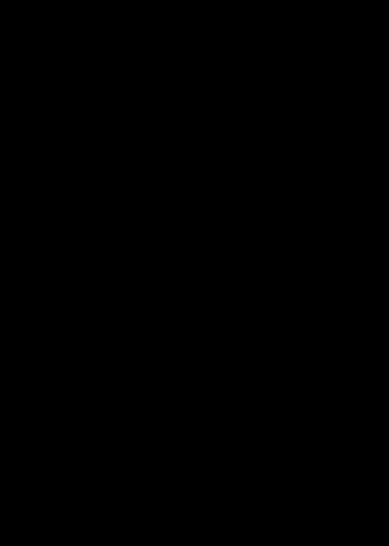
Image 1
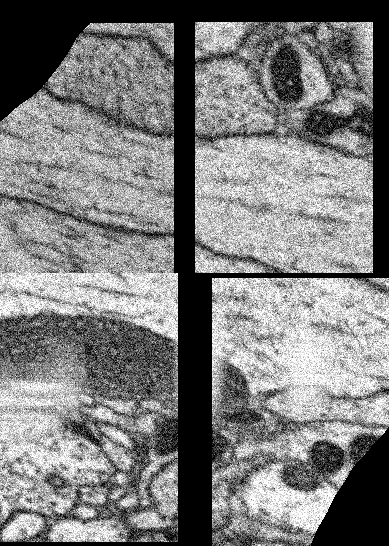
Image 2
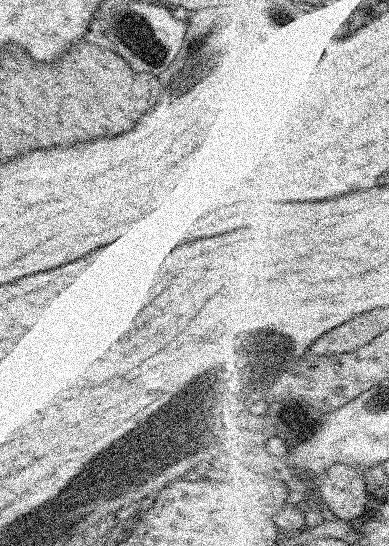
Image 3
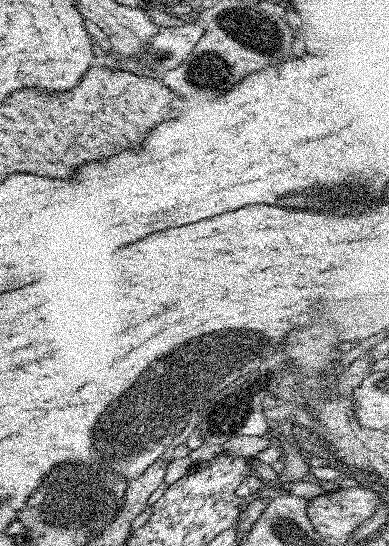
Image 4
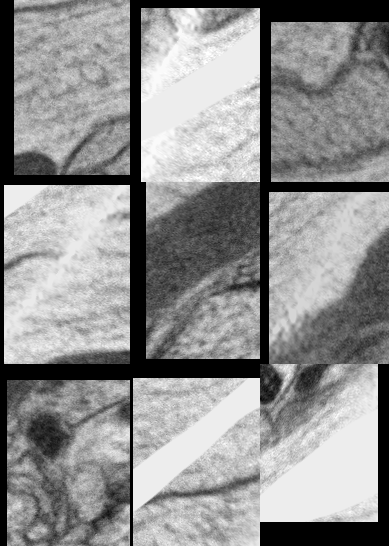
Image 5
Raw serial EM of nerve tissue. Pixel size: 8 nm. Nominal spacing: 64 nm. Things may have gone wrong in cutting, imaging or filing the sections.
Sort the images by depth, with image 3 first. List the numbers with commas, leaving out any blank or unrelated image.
3, 5, 2, 4

